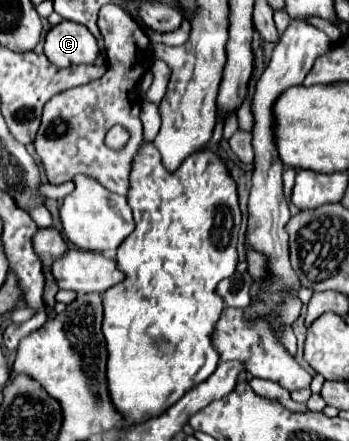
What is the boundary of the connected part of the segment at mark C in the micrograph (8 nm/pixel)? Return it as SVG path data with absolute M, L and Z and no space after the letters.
M62 21L46 33L44 53L52 59L52 63L56 63L56 67L70 67L94 63L100 51L96 37L88 31L88 27L74 21Z

